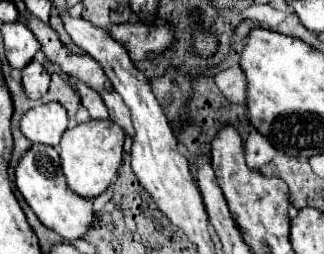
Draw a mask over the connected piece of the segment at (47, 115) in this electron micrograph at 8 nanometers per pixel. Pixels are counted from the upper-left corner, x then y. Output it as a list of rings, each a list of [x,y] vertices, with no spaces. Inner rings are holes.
[[[44,103],[30,109],[20,121],[22,133],[32,143],[44,143],[56,147],[62,133],[68,129],[68,115],[60,103]]]

